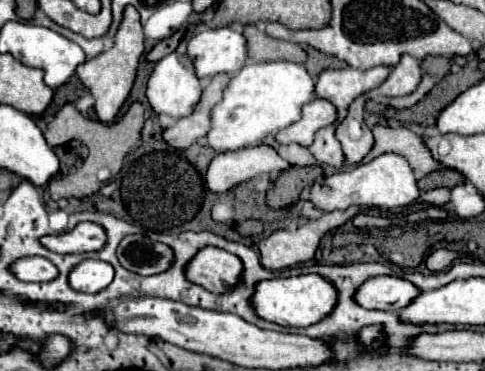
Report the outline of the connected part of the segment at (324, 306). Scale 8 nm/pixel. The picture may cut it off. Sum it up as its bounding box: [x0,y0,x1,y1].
[252,275,338,327]

